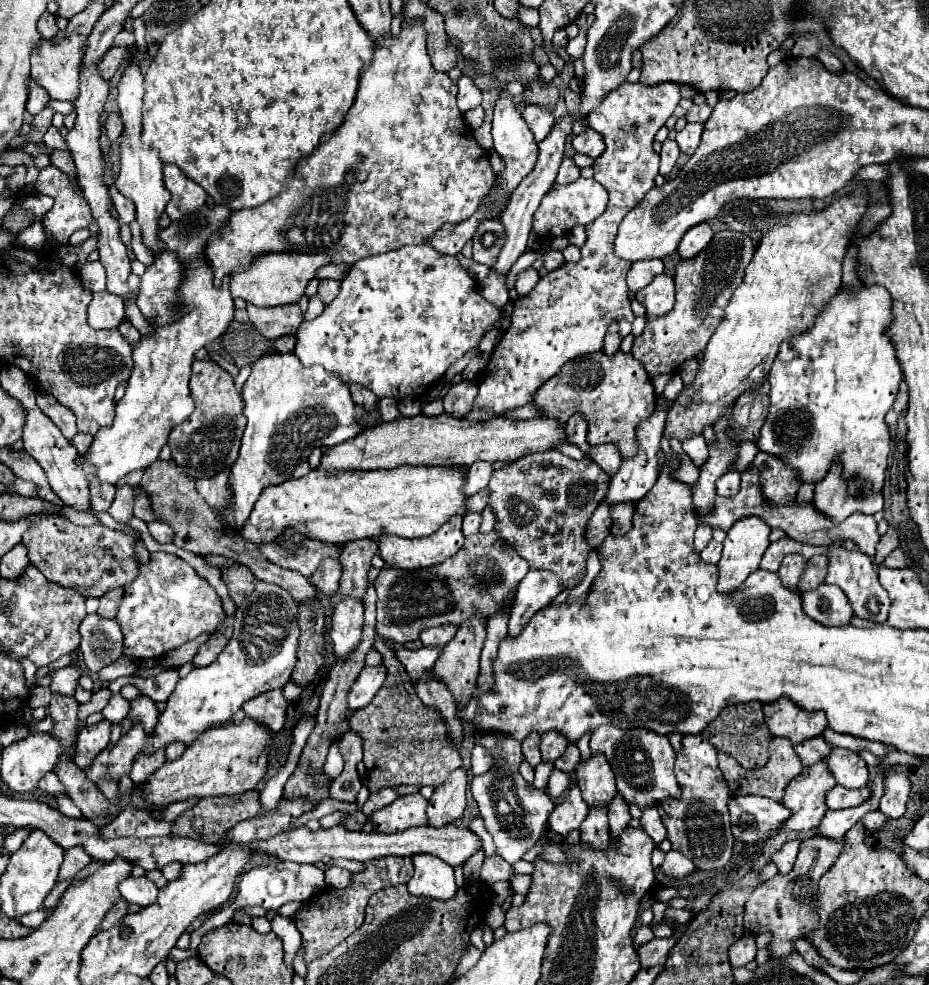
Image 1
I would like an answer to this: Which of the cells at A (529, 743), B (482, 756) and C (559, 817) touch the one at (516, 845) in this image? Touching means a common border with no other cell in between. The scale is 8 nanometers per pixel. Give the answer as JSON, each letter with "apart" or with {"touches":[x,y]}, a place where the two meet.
{"A":{"touches":[521,750]},"B":{"touches":[490,755]},"C":{"touches":[549,815]}}

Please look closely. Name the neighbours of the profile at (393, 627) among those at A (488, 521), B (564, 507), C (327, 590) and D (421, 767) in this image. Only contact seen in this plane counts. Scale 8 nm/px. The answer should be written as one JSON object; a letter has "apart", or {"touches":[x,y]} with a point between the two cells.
{"A":{"touches":[487,533]},"B":{"touches":[512,549]},"C":"apart","D":{"touches":[384,637]}}

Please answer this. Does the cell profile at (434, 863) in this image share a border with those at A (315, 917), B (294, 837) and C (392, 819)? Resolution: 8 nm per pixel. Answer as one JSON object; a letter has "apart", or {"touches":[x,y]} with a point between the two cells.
{"A":{"touches":[412,871]},"B":{"touches":[436,857]},"C":"apart"}

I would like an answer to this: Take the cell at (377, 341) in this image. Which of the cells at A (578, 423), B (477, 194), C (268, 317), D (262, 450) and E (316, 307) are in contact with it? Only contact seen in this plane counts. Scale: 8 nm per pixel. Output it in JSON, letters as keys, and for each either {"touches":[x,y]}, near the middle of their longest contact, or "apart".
{"A":"apart","B":{"touches":[388,251]},"C":{"touches":[298,326]},"D":{"touches":[322,367]},"E":{"touches":[315,317]}}

